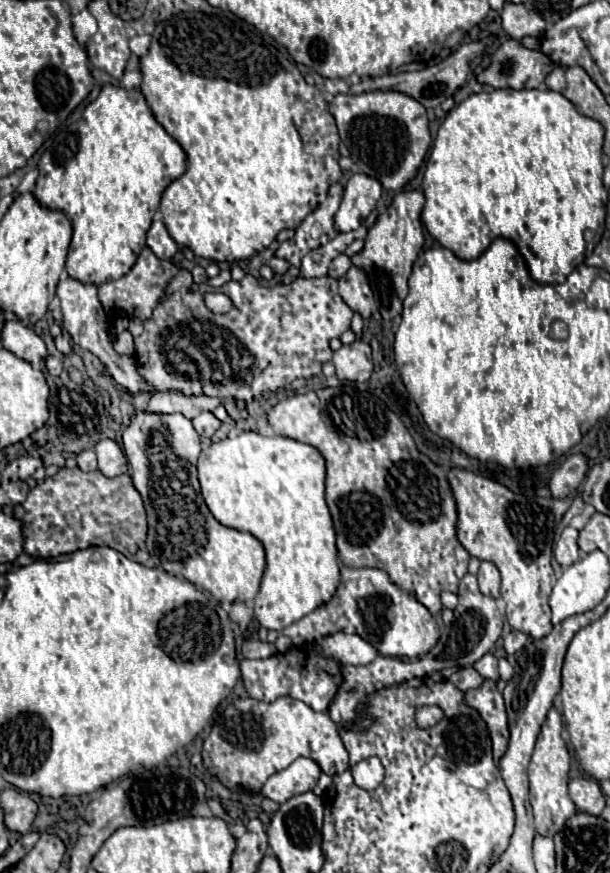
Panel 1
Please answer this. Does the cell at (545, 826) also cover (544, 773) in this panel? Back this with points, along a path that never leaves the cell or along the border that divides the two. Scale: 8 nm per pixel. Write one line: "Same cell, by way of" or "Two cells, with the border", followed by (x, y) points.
Same cell, by way of (540, 821)

